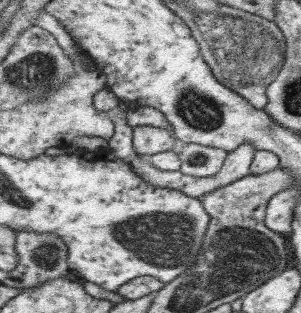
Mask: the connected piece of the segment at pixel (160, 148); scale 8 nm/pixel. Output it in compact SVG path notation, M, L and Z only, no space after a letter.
M138 125L133 127L131 132L133 132L132 146L139 156L152 156L154 153L164 152L173 147L174 138L171 137L169 127Z

